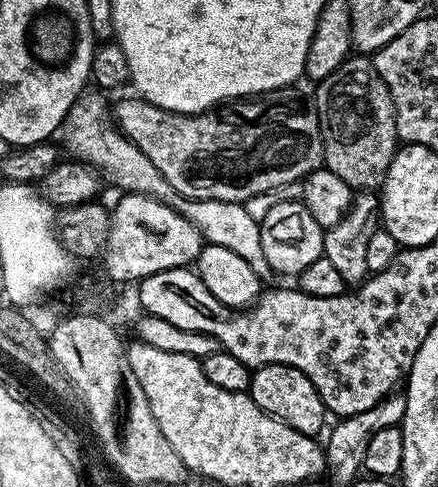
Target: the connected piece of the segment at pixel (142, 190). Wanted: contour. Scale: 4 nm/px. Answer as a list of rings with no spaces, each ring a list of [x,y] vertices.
[[[86,88],[77,96],[70,112],[64,117],[63,149],[68,149],[72,153],[69,155],[75,161],[102,173],[107,181],[109,179],[123,193],[153,195],[174,207],[183,218],[190,220],[200,230],[201,237],[209,245],[229,248],[246,260],[254,274],[260,278],[261,285],[273,285],[276,273],[262,249],[260,223],[248,214],[245,205],[232,201],[206,201],[181,196],[150,161],[150,156],[146,156],[146,152],[138,148],[138,144],[134,144],[122,133],[110,109],[110,102],[108,106],[103,96],[105,95],[96,88]]]

